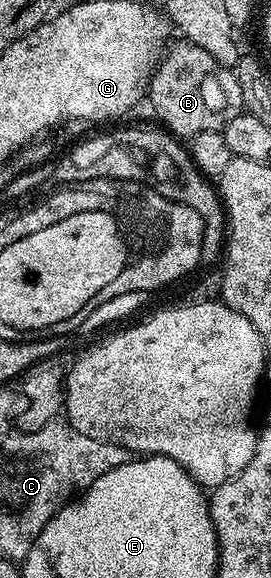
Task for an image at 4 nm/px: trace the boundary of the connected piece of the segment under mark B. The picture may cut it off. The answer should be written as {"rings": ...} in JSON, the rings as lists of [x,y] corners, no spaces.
{"rings":[[[189,42],[181,43],[171,43],[165,49],[150,79],[148,104],[150,100],[155,114],[163,120],[159,121],[175,137],[189,138],[204,130],[221,132],[243,107],[238,77],[229,67],[217,64],[208,50]]]}

